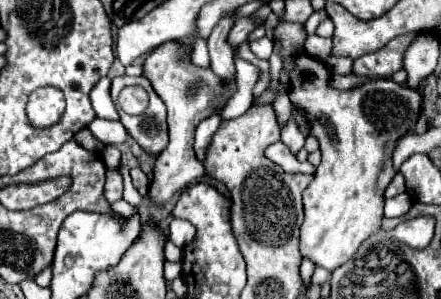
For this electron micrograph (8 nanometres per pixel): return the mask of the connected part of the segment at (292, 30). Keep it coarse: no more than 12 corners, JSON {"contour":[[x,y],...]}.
{"contour":[[279,22],[289,98],[323,162],[301,254],[335,270],[381,230],[393,150],[423,108],[387,80],[417,34],[353,62],[333,90]]}

